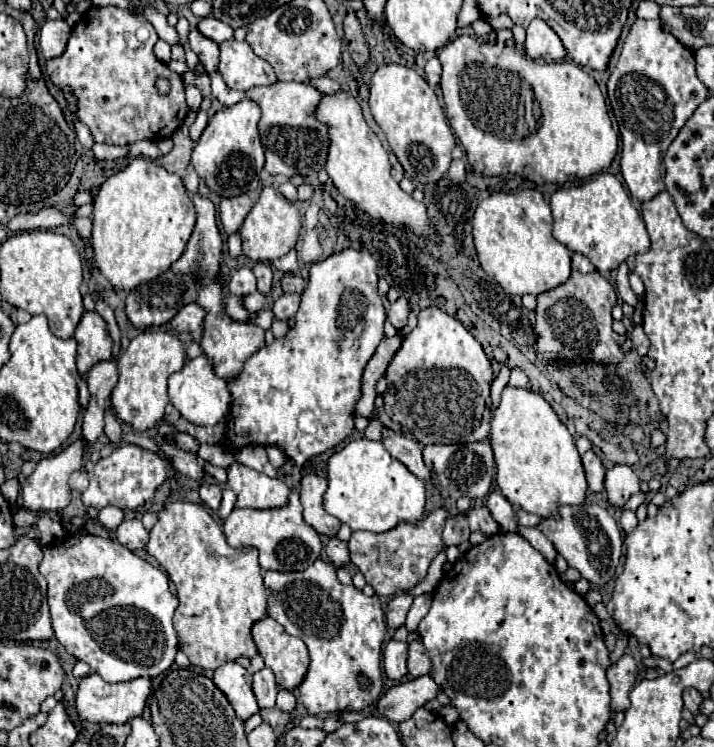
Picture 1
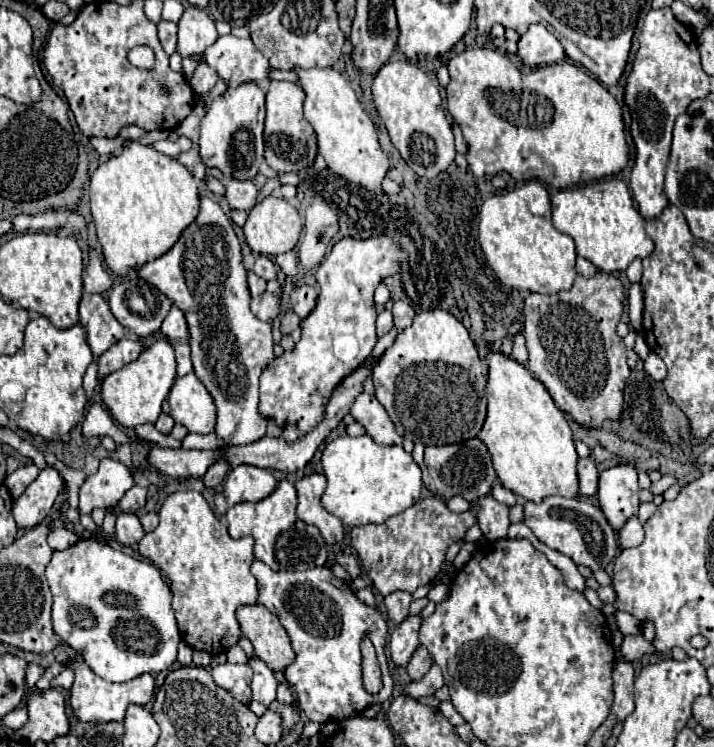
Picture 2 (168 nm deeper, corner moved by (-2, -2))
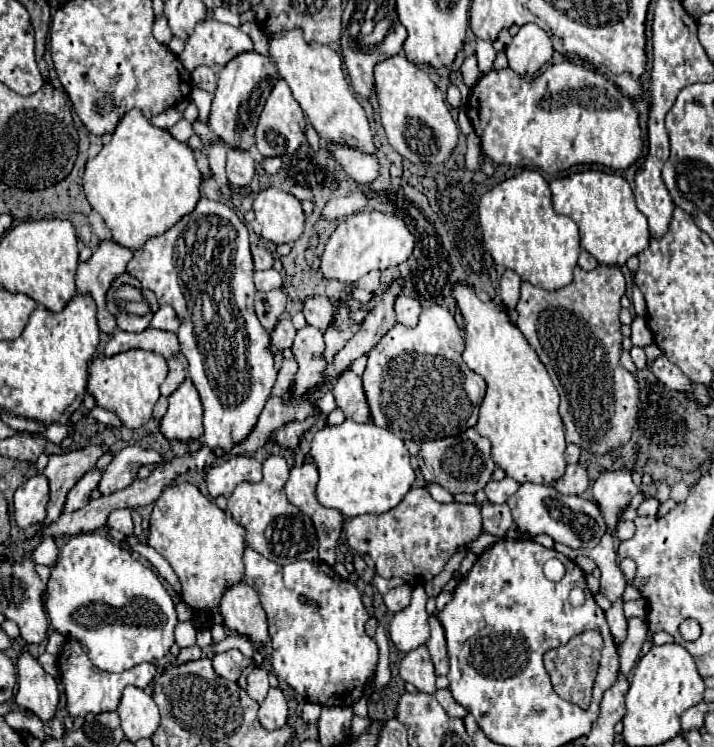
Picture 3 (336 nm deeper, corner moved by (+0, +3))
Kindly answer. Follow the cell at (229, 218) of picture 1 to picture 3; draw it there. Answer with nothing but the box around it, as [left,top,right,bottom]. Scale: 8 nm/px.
[227,148,255,186]

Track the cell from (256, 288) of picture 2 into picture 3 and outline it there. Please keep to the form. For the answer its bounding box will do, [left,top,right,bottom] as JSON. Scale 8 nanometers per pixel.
[253,268,283,292]

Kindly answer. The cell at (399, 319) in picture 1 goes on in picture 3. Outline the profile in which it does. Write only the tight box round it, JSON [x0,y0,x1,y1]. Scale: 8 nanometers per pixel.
[395,296,421,326]

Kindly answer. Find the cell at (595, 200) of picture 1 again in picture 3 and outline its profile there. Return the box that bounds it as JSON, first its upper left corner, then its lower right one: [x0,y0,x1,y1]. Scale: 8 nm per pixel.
[549,170,651,266]

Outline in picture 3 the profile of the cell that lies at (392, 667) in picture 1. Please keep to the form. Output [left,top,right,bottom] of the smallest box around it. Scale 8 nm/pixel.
[389,584,429,652]

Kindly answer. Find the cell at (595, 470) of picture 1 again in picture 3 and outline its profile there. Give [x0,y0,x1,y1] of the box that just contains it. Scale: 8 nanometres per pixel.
[551,464,589,494]

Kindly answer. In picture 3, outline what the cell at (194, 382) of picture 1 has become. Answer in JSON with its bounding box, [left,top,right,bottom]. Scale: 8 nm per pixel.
[161,378,203,442]

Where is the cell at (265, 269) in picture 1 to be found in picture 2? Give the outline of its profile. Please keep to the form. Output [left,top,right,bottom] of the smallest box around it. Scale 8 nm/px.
[253,257,277,281]

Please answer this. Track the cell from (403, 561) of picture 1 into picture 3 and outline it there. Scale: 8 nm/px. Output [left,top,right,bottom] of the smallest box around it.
[345,486,483,584]

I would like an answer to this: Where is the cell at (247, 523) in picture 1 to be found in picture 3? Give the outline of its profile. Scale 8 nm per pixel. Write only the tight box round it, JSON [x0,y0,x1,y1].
[229,456,317,564]

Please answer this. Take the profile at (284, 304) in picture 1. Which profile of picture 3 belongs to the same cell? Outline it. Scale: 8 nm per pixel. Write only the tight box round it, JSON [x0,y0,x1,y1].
[269,318,295,354]

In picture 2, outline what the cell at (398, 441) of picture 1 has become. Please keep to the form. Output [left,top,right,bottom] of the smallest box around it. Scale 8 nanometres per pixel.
[351,393,403,445]

